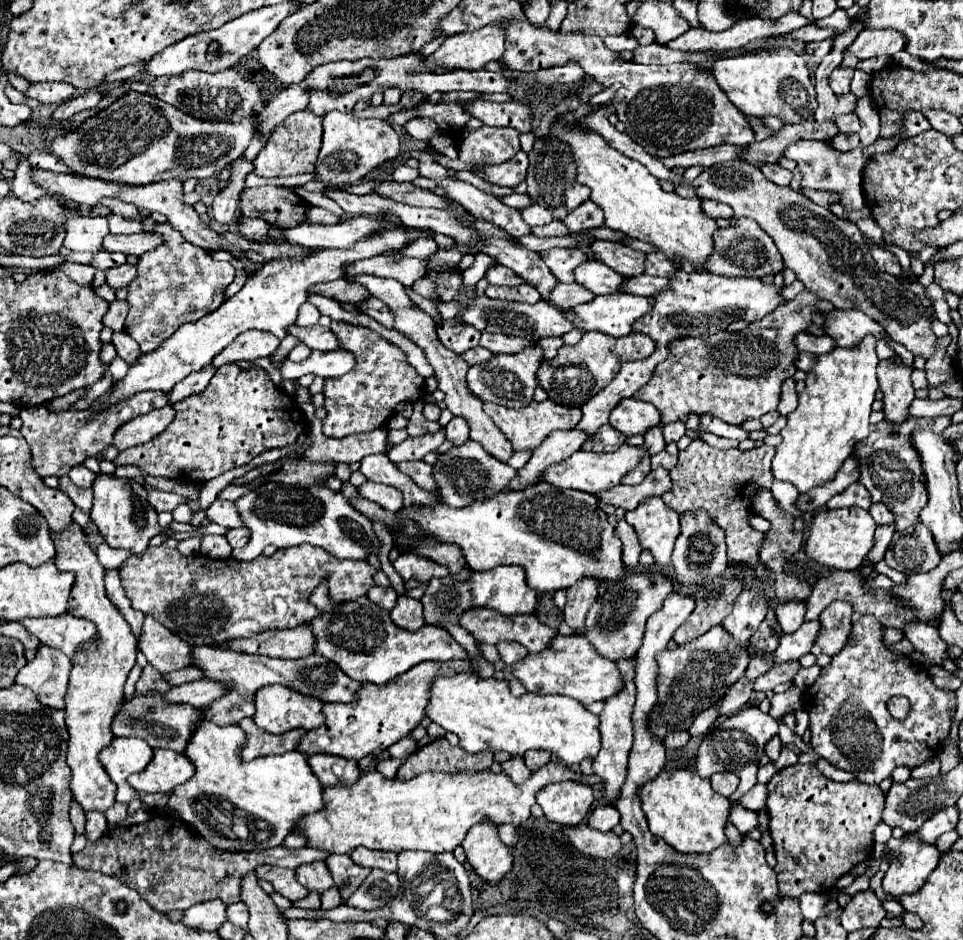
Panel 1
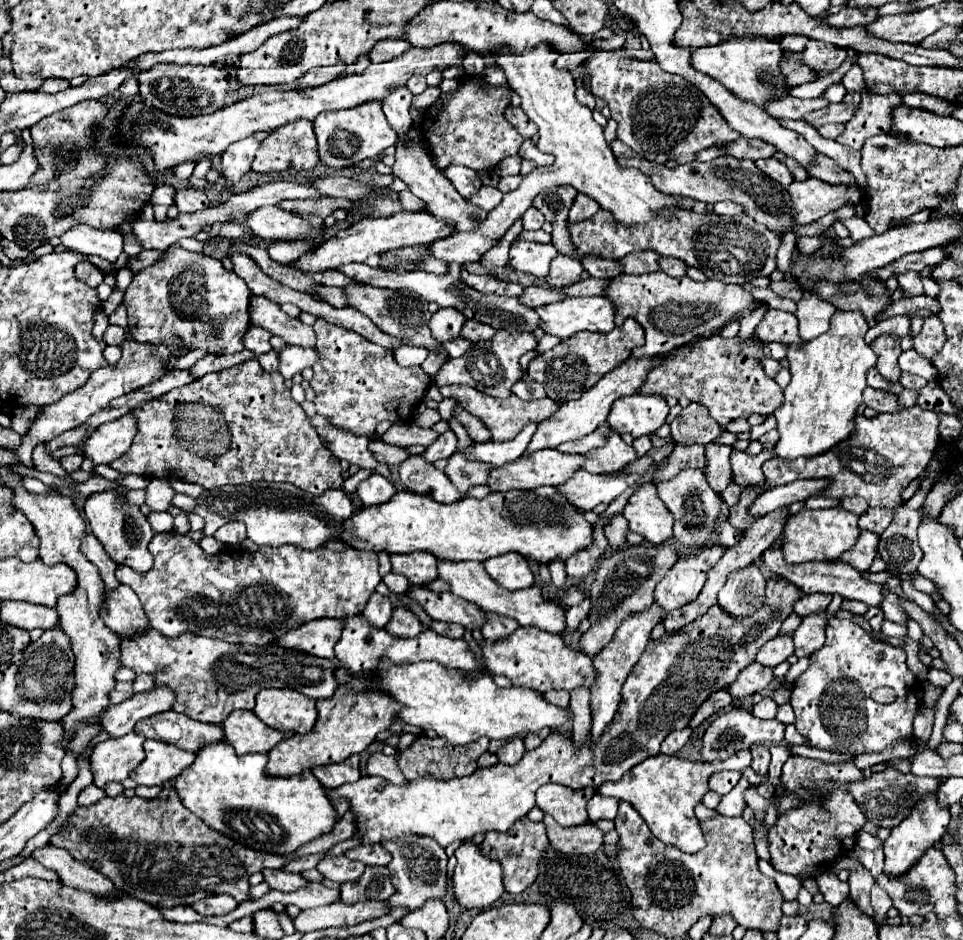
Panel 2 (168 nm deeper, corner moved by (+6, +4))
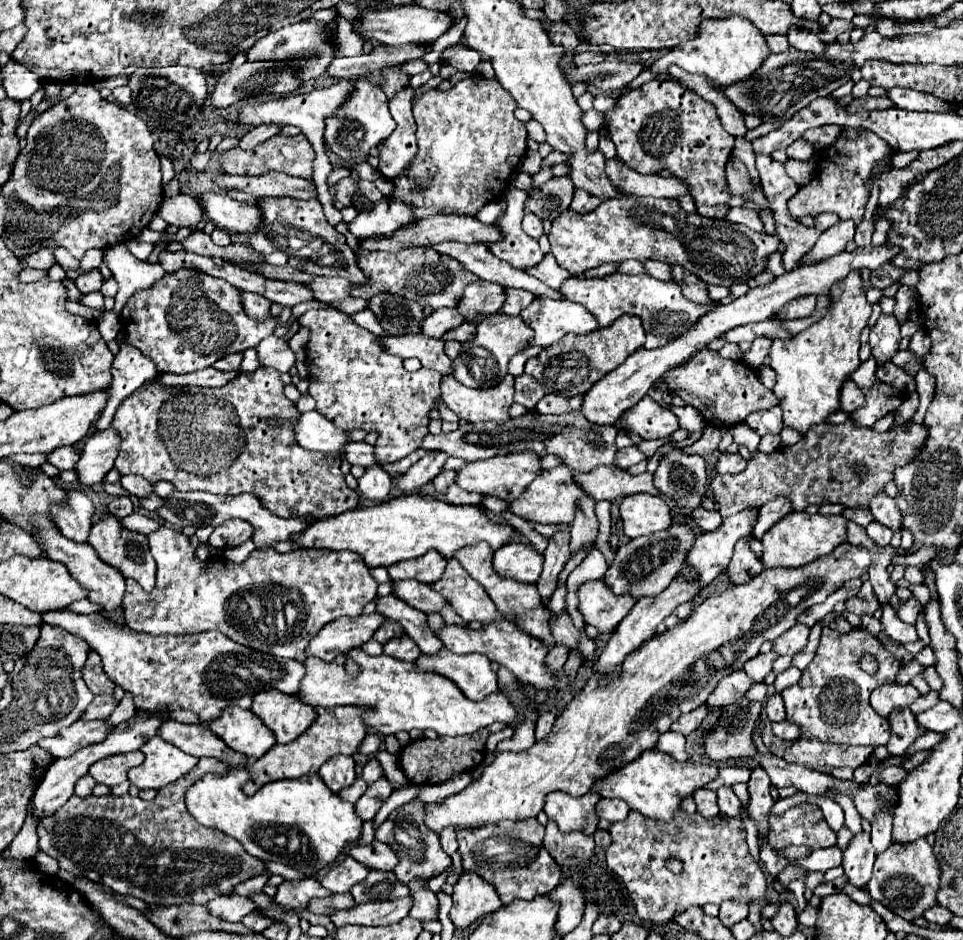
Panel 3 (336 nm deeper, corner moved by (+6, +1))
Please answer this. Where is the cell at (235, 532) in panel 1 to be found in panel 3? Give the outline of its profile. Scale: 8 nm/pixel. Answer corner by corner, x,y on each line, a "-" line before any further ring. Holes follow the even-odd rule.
229,519
227,523
223,523
223,525
213,529
213,533
211,533
207,543
211,547
217,547
217,549
239,547
241,543
251,539
251,531
255,531
251,527
251,523
247,523
243,519

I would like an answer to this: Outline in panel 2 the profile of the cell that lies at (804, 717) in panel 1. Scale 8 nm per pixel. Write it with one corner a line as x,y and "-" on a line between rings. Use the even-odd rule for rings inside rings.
794,724
786,725
784,740
790,745
808,745
807,739
797,732

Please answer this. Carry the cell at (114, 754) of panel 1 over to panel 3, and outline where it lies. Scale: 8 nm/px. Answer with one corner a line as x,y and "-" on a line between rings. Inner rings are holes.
133,751
133,753
123,753
123,755
115,755
115,757
107,757
101,759
97,763
93,763
89,767
89,775
97,781
103,783
107,787
113,787
117,783
122,783
127,779
127,771
135,765
143,763
143,753
141,751

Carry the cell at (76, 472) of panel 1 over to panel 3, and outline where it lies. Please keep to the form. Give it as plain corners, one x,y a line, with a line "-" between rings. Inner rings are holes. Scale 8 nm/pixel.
59,447
59,451
53,451
51,455
47,455
47,461
55,465
59,471
73,469
75,463
79,461
79,451
75,447

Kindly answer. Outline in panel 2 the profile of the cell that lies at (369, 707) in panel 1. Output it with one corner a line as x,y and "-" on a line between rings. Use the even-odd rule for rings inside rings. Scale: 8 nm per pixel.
339,686
335,696
329,700
317,700
319,718
311,732
283,738
271,752
267,772
273,776
295,776
307,768
343,762
351,754
363,752
379,732
387,730
403,710
403,706
393,700
387,692
381,690
363,690
355,692
351,686

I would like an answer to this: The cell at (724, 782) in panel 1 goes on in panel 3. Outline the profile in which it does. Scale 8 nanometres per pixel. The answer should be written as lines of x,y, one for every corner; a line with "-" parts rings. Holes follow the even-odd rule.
721,787
717,791
717,795
719,795
719,811
721,811
721,815
727,815
729,819
739,817
739,813
741,813
741,801
731,791
731,787

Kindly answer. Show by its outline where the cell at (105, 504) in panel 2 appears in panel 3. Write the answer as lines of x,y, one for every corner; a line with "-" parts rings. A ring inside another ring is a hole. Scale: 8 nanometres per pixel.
105,515
99,523
91,527
87,543
97,551
99,559
105,561
107,565
115,567
125,579
135,579
147,593
155,587
155,559
151,557
147,537
141,533
133,533
121,527
121,523
113,515

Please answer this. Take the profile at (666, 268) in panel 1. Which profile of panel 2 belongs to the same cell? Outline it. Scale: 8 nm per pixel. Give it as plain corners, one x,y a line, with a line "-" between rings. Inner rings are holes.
661,256
659,258
659,268
661,272
669,274
669,276
683,276
687,266
683,264
683,260
677,260
677,258
669,258
669,256

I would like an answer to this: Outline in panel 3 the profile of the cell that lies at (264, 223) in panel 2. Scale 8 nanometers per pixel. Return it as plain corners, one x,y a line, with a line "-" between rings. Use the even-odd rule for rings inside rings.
205,191
199,195
199,205
209,221
229,233
253,233
261,223
261,209
231,199
227,193

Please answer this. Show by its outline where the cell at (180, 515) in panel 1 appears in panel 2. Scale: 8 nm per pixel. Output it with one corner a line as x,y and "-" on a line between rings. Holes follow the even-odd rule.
153,478
155,482
151,482
149,490
147,490
147,504
151,506
151,510
157,512
165,512
171,508
171,500
175,496
175,490
171,488
169,478

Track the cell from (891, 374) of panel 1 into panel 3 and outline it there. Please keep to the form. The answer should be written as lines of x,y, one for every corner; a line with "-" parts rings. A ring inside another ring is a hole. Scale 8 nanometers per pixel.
881,313
877,323
871,327
871,337
869,337
871,353
877,359
877,363
889,361
899,351
899,341
901,333
897,319
893,315

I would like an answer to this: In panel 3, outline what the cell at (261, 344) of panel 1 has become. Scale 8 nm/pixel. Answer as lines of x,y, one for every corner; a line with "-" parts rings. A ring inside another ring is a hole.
247,349
247,351
243,353
241,371
243,371
243,373
253,373
257,367
259,367
259,361
257,361
257,355
255,355
255,349

